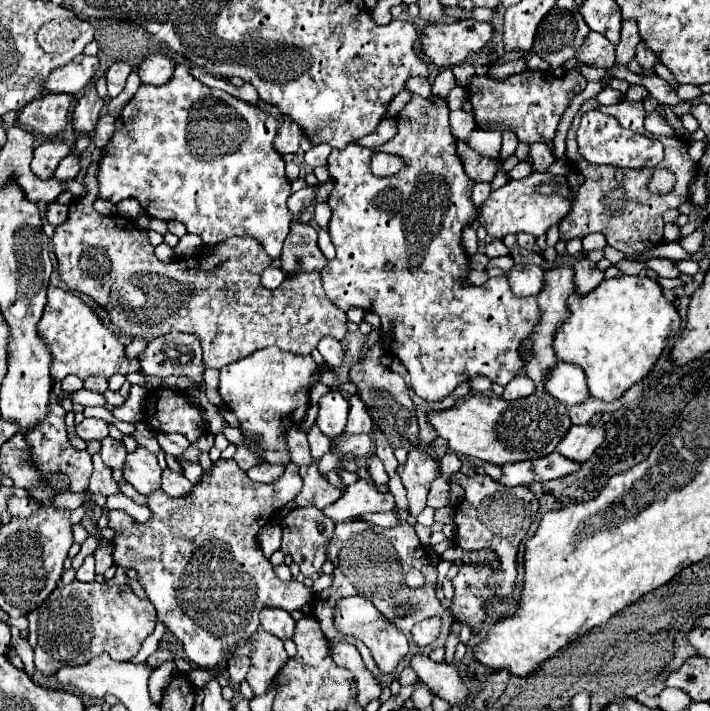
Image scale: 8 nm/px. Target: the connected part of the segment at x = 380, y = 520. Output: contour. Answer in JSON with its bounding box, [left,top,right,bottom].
[357,511,397,527]

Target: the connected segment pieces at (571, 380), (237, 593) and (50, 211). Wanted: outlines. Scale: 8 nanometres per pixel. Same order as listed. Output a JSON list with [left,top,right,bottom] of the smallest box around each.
[[545,275,681,405],[109,459,313,665],[47,201,67,227]]

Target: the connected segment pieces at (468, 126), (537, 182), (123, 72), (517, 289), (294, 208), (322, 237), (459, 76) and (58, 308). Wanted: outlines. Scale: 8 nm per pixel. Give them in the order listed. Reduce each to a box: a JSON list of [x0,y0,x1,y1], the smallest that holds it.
[[451,109,475,141],[477,173,573,239],[107,61,132,97],[505,265,543,297],[287,187,315,215],[319,229,335,261],[451,61,475,85],[39,287,139,381]]

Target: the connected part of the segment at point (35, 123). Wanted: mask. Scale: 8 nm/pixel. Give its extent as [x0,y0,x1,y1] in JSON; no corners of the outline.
[19,95,71,137]

